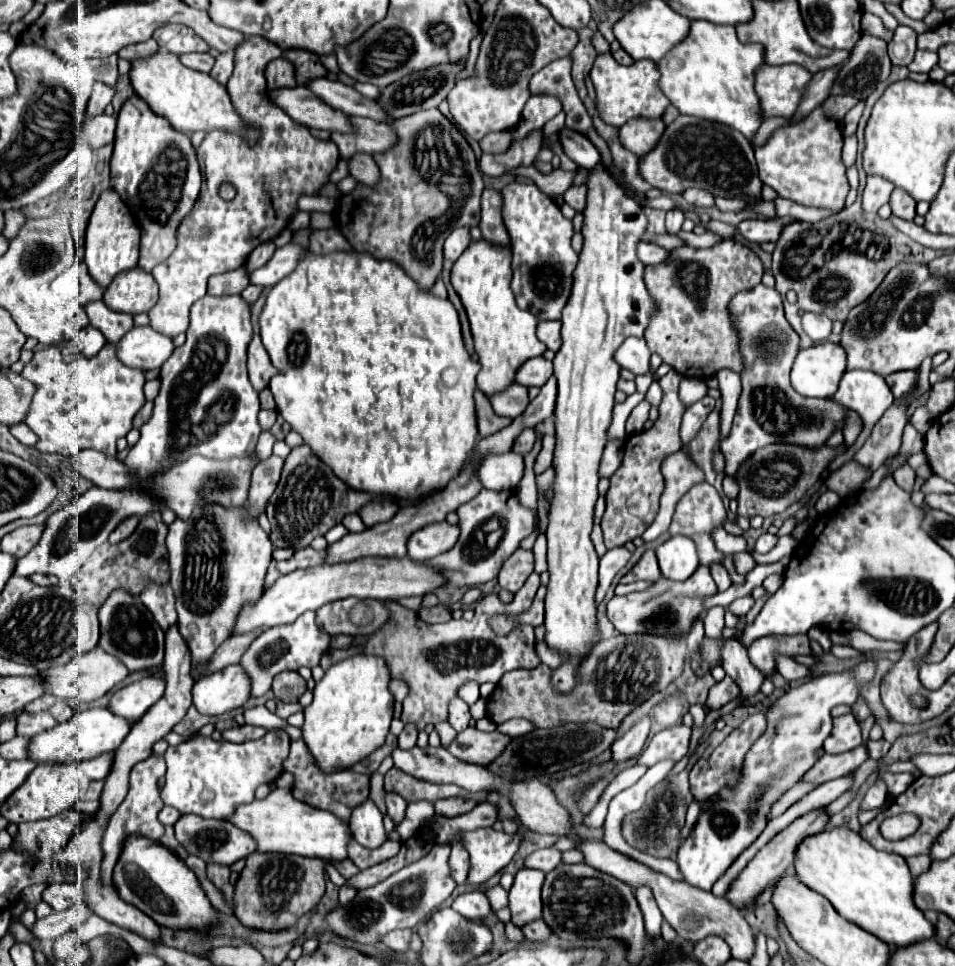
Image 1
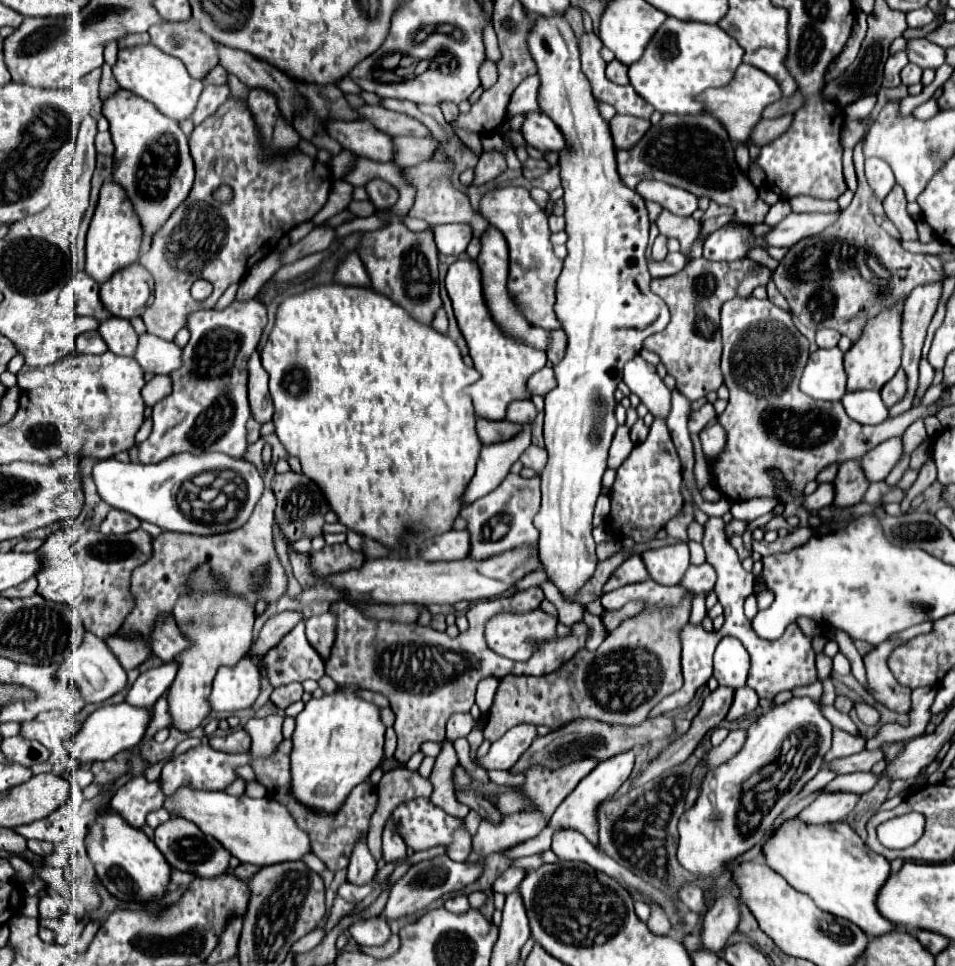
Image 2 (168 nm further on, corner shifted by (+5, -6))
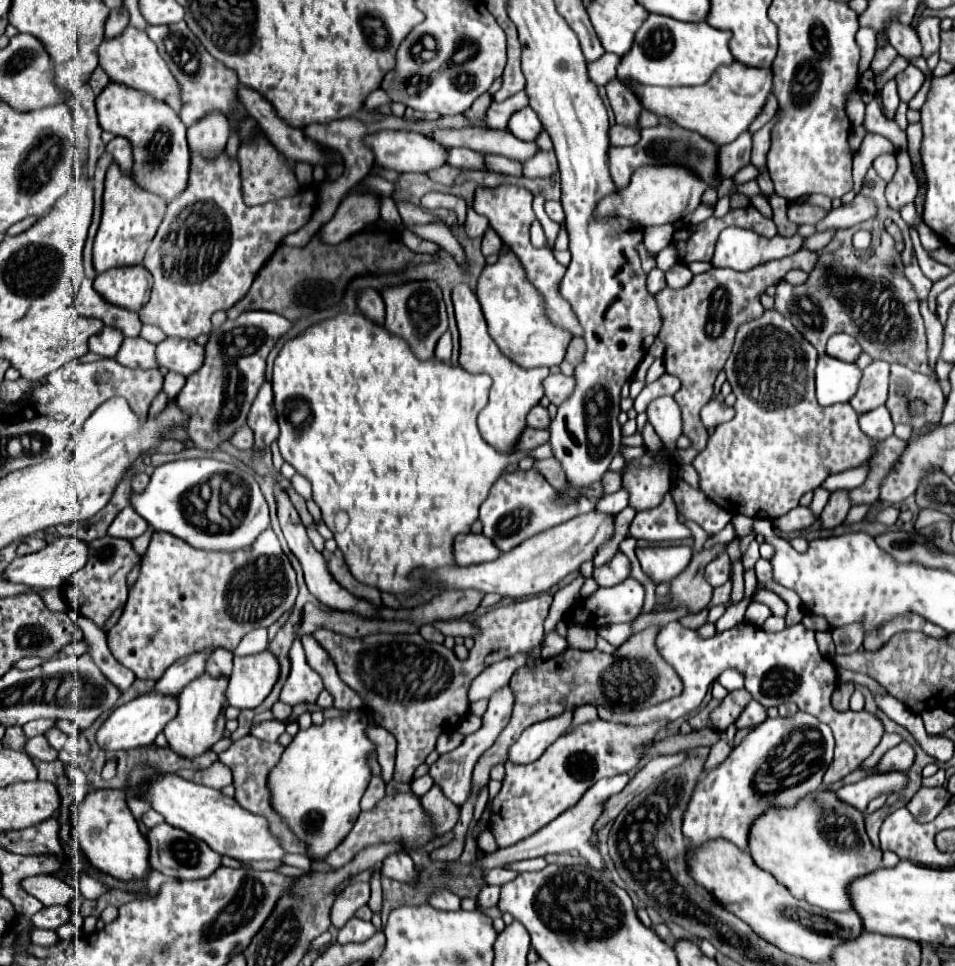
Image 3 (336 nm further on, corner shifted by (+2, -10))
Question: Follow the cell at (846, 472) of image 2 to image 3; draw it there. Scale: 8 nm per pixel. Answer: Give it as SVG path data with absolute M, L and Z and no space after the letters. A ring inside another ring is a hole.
M839 489L833 491L829 497L829 503L825 505L825 509L821 511L821 521L825 529L833 529L837 525L841 525L847 517L851 509L851 499L849 499L849 491L847 489Z

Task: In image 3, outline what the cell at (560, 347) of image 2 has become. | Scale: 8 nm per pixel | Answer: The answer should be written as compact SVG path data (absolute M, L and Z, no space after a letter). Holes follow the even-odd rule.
M573 337L569 347L567 347L567 353L565 353L565 359L563 363L559 365L561 367L561 373L563 375L573 375L573 369L577 367L577 363L583 359L583 353L585 353L585 341L581 337Z

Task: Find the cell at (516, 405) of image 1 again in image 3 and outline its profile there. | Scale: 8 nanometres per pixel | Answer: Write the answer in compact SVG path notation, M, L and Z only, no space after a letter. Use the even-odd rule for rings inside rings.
M535 405L527 413L527 427L533 427L533 429L545 429L545 427L549 427L549 413L547 413L547 409L541 407L541 405Z

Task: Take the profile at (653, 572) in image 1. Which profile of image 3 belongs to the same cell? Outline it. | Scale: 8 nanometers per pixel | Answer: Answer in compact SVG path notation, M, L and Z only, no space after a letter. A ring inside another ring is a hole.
M621 551L609 563L605 563L603 567L593 569L593 579L599 583L599 587L619 585L629 575L631 575L631 563L629 563L627 555L623 555Z

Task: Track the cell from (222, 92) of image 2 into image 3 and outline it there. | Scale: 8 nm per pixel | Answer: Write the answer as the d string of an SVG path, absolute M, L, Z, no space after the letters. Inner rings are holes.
M221 111L207 113L187 129L187 141L191 151L197 151L205 157L219 155L225 149L227 137L229 137L229 125L227 117Z

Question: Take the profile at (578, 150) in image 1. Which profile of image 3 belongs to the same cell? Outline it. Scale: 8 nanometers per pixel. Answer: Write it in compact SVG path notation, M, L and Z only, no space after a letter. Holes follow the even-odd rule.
M525 107L509 119L509 129L521 141L535 141L543 131L543 123L539 121L539 117L531 107Z

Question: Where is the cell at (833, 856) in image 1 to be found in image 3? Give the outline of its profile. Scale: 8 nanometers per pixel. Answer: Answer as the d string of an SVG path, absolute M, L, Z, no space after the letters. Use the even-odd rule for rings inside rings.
M823 789L807 795L791 809L769 809L761 815L749 833L749 853L753 861L779 879L793 897L827 911L851 911L849 885L861 875L869 875L881 867L881 851L871 845L861 811L847 807L835 793Z

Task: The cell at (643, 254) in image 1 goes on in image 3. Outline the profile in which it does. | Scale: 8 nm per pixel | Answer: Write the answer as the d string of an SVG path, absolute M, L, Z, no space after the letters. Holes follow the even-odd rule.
M677 263L667 271L667 285L673 289L679 289L679 287L685 287L691 281L691 277L693 273L689 271L689 267L683 263Z

